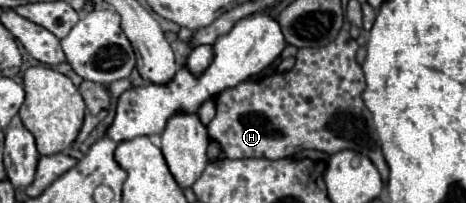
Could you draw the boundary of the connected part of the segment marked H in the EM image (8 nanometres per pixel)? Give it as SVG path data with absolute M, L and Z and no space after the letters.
M342 30L330 46L298 50L292 70L270 74L258 82L248 80L232 90L224 90L216 98L216 116L206 126L208 138L220 144L218 158L282 160L302 150L326 154L356 150L376 164L386 182L388 166L378 148L372 114L360 96L366 84L362 68L356 62L356 50L358 44L350 38L348 30Z

